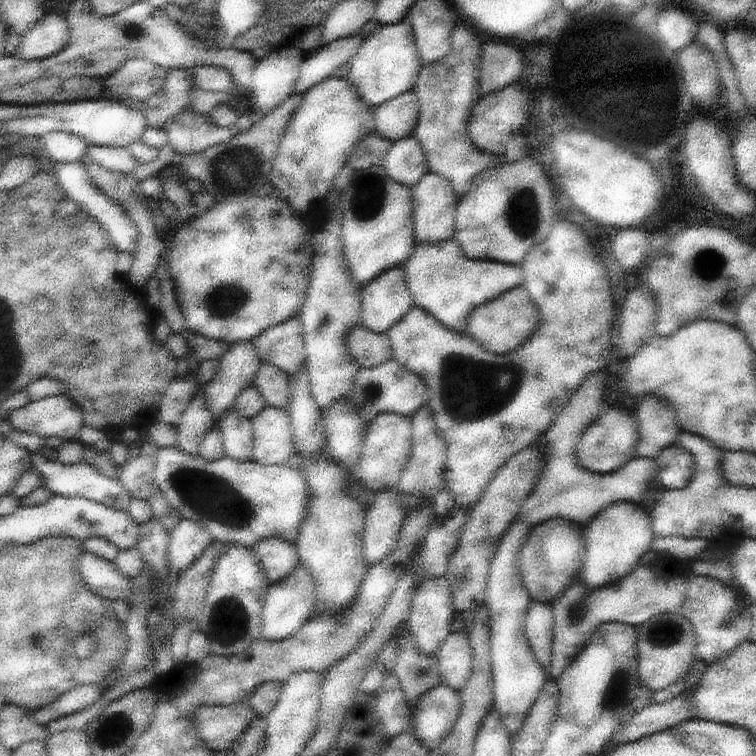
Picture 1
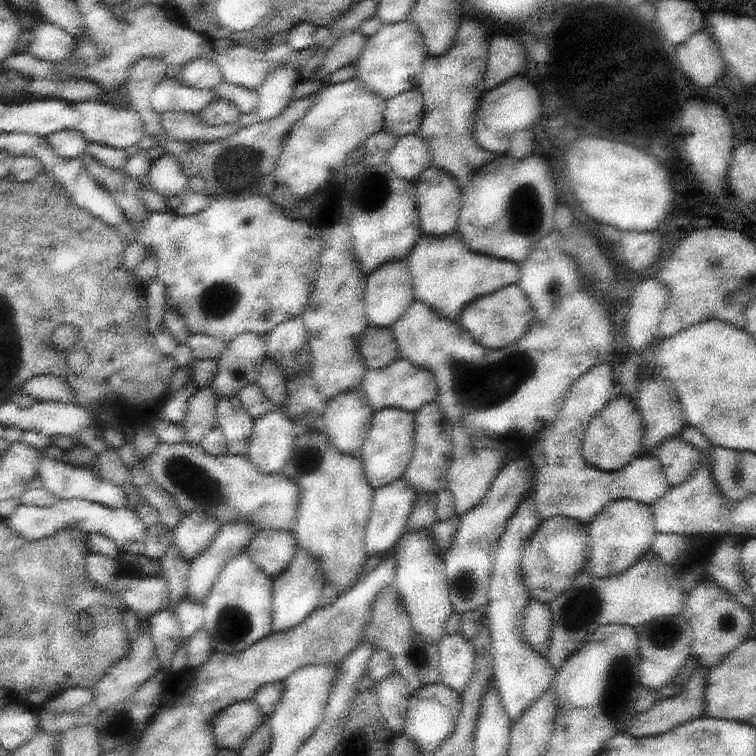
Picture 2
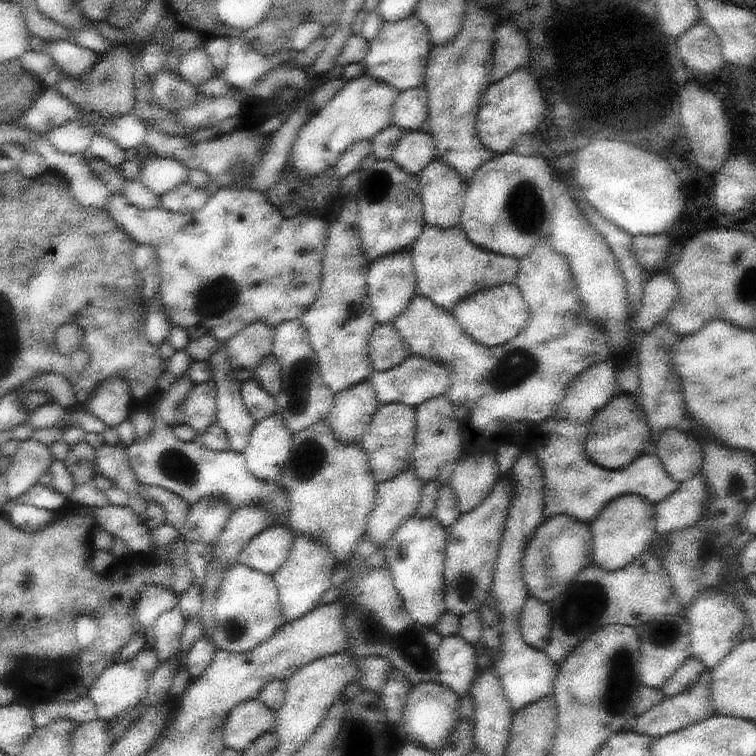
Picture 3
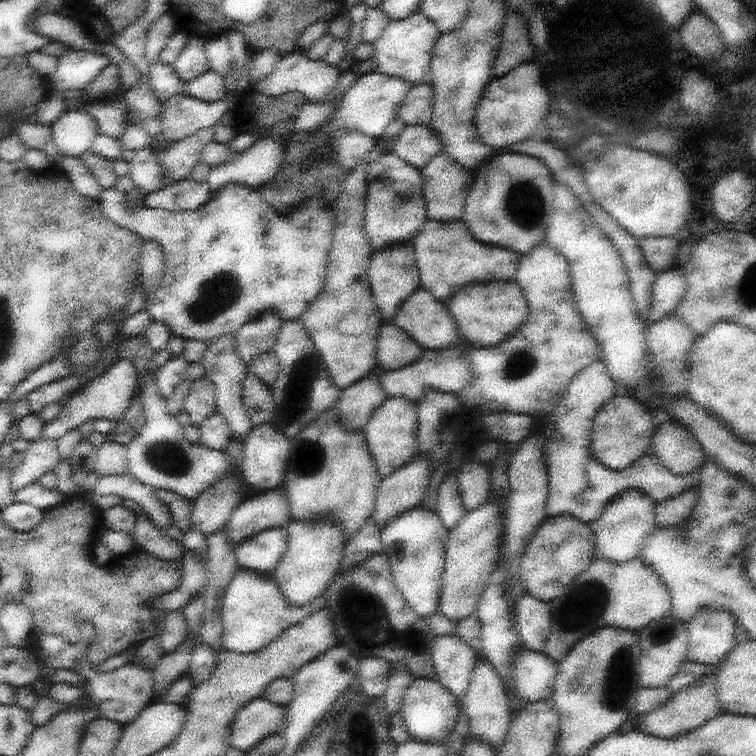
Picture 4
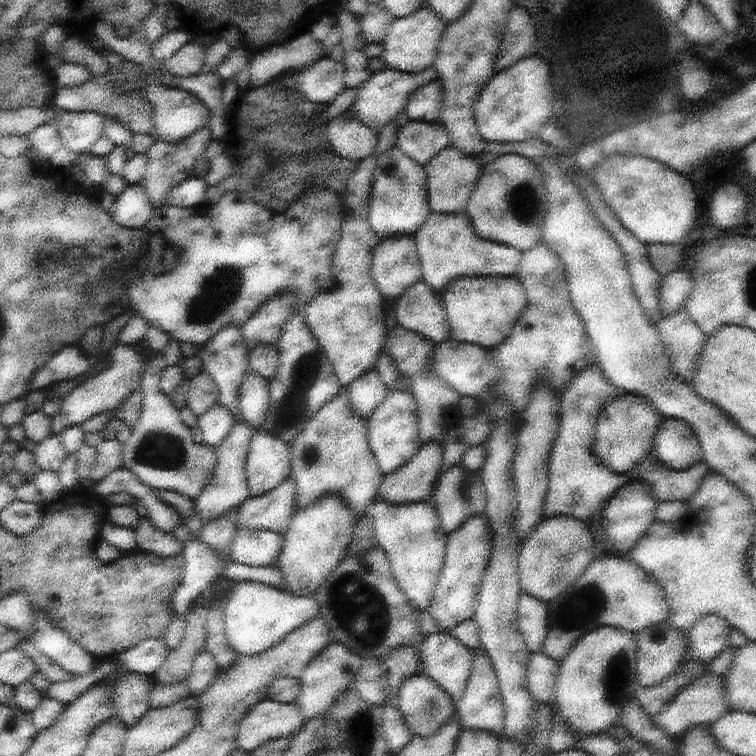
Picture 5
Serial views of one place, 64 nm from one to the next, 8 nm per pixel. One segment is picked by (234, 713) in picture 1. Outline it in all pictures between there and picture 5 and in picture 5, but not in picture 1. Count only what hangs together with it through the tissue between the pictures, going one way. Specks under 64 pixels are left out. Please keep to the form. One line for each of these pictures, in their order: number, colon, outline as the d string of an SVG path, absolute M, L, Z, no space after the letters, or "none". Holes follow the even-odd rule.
2: M239 702L219 712L215 718L215 736L221 750L241 752L249 736L259 730L259 726L269 720L255 702Z
3: M243 702L227 716L227 728L223 732L229 750L245 752L265 732L275 732L277 710L267 708L263 702Z
4: M253 700L245 704L231 726L231 748L241 750L243 754L251 752L267 736L283 734L287 726L287 708L277 706L269 700Z
5: M267 698L243 720L237 742L241 750L253 754L271 740L291 740L305 724L307 718L299 704L281 704Z

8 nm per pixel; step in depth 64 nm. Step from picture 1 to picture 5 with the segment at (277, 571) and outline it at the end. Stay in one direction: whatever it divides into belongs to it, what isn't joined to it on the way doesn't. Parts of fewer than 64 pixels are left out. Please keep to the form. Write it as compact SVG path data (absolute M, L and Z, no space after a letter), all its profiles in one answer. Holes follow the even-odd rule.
M237 528L231 546L231 558L237 564L253 568L271 568L281 558L285 548L285 534L273 530Z

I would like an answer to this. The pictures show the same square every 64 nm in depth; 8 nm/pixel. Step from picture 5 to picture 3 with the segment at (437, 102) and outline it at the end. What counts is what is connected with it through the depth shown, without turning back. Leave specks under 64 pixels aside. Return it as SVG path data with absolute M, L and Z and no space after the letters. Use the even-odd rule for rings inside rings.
M415 88L415 90L401 92L393 110L393 126L399 126L405 134L423 132L427 120L431 120L429 90Z

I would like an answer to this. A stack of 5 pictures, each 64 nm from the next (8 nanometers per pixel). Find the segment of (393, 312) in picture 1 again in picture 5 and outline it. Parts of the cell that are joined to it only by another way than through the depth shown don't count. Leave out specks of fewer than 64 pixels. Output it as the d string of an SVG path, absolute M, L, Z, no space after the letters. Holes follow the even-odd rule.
M393 236L375 248L375 280L395 304L411 286L423 280L423 260L415 236Z

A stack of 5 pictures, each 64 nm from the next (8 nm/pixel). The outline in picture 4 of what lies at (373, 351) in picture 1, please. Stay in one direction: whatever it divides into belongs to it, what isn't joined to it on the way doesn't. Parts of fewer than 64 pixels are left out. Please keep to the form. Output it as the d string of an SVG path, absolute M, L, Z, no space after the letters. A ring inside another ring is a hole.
M391 320L381 328L377 342L377 368L387 372L395 372L405 366L413 366L413 362L425 350L413 342L413 338L395 326Z

